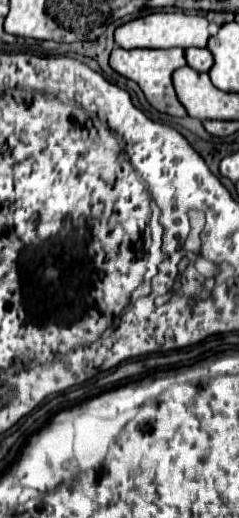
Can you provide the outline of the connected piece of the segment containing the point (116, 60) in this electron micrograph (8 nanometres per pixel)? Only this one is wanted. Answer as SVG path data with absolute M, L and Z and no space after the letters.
M116 47L110 55L110 67L120 73L126 79L132 79L140 85L140 89L144 91L148 103L160 111L160 113L168 113L174 117L186 117L186 109L184 105L178 101L174 85L172 85L172 73L178 67L186 65L186 57L184 57L184 49L122 49Z

